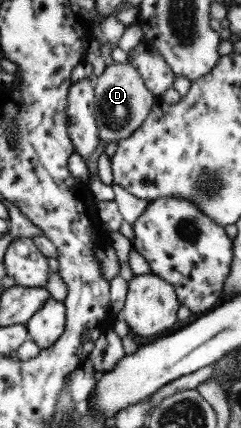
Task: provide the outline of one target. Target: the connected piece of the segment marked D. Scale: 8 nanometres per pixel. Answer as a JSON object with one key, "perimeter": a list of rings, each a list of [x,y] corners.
{"perimeter":[[[113,62],[95,78],[94,117],[98,137],[101,140],[118,141],[129,136],[145,120],[156,99],[141,81],[141,77],[129,62]]]}

